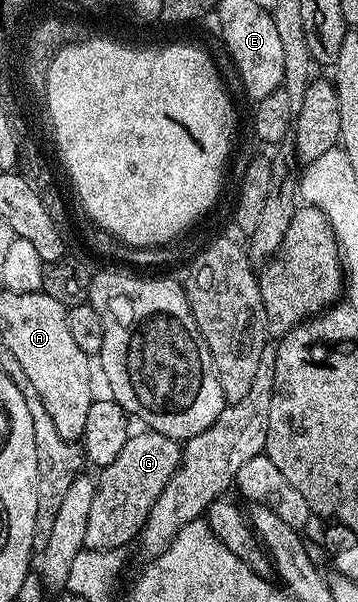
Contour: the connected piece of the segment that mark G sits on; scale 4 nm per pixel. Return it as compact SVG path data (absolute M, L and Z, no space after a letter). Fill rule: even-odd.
M139 430L136 434L128 435L125 446L121 446L121 454L105 466L95 480L95 493L93 494L93 506L89 506L89 526L85 530L84 549L93 552L114 552L123 550L127 543L134 541L143 531L147 523L147 516L153 510L153 502L157 502L157 494L165 490L165 482L173 478L173 474L179 468L181 459L180 441L171 440L165 434L150 430Z

